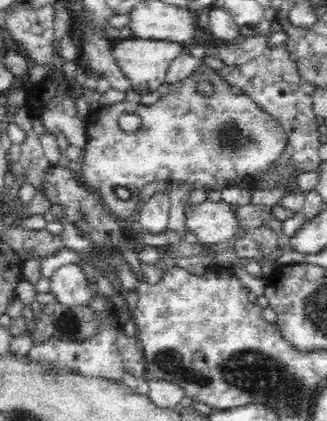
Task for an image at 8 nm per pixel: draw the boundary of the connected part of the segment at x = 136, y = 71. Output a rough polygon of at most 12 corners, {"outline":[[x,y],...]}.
{"outline":[[123,39],[115,62],[145,96],[166,81],[181,41]]}

